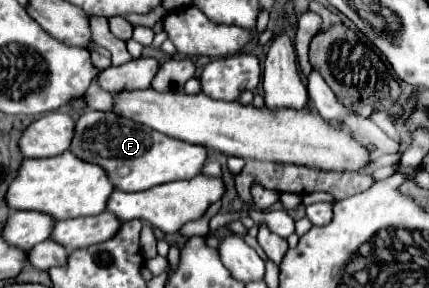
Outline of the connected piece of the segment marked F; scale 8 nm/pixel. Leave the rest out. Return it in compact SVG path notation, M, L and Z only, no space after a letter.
M84 111L76 121L74 139L70 151L82 161L100 165L110 183L120 191L146 191L154 185L162 185L178 179L192 179L200 173L206 161L206 147L186 143L164 133L158 133L142 123L126 119L110 111Z

